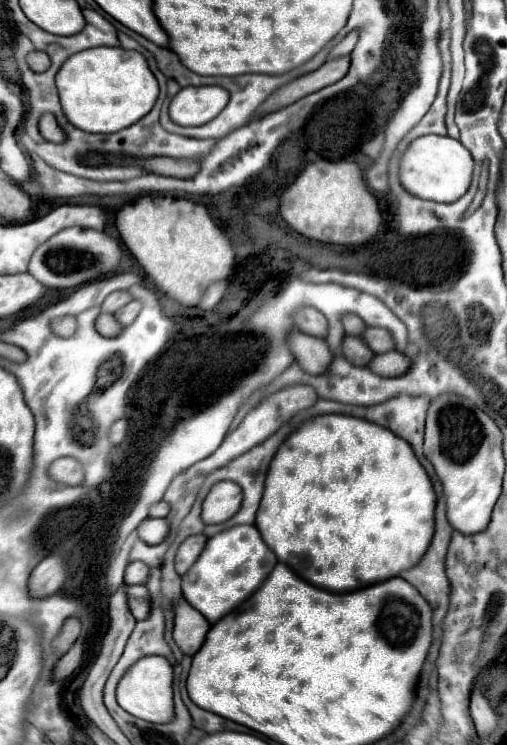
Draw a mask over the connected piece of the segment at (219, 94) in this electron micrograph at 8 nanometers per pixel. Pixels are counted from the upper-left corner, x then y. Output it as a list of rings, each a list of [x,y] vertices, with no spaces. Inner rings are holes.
[[[185,87],[171,105],[169,115],[177,125],[205,125],[215,119],[229,103],[229,93],[223,87]]]

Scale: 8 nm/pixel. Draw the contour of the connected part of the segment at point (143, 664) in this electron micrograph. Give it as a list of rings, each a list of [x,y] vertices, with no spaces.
[[[145,657],[137,661],[117,685],[117,701],[131,715],[149,723],[167,723],[175,717],[173,705],[173,667],[165,657]]]

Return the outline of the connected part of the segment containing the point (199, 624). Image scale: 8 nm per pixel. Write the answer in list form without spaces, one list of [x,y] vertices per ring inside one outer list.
[[[185,599],[175,605],[173,639],[185,655],[195,655],[201,649],[209,627],[209,621],[205,621],[205,617],[201,617],[201,613],[197,613]]]

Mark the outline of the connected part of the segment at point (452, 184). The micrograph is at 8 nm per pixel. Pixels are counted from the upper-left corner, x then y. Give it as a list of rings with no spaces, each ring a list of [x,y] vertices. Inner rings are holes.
[[[423,135],[415,139],[401,157],[401,171],[399,179],[401,185],[421,199],[439,201],[439,203],[453,203],[461,199],[473,181],[475,159],[465,145],[449,135]]]

